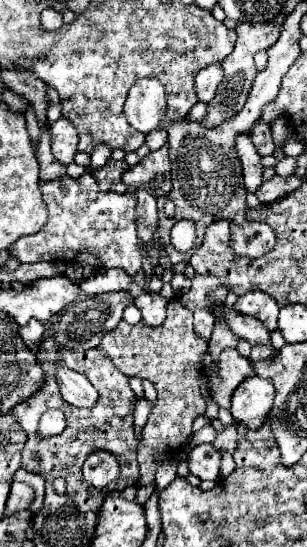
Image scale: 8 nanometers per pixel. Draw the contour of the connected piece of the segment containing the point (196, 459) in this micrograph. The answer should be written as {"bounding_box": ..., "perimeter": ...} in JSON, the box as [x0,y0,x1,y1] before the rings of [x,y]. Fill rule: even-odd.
{"bounding_box":[188,444,222,482],"perimeter":[[[200,444],[192,448],[188,458],[188,468],[200,480],[216,482],[220,478],[220,462],[222,462],[222,456],[212,444]]]}

